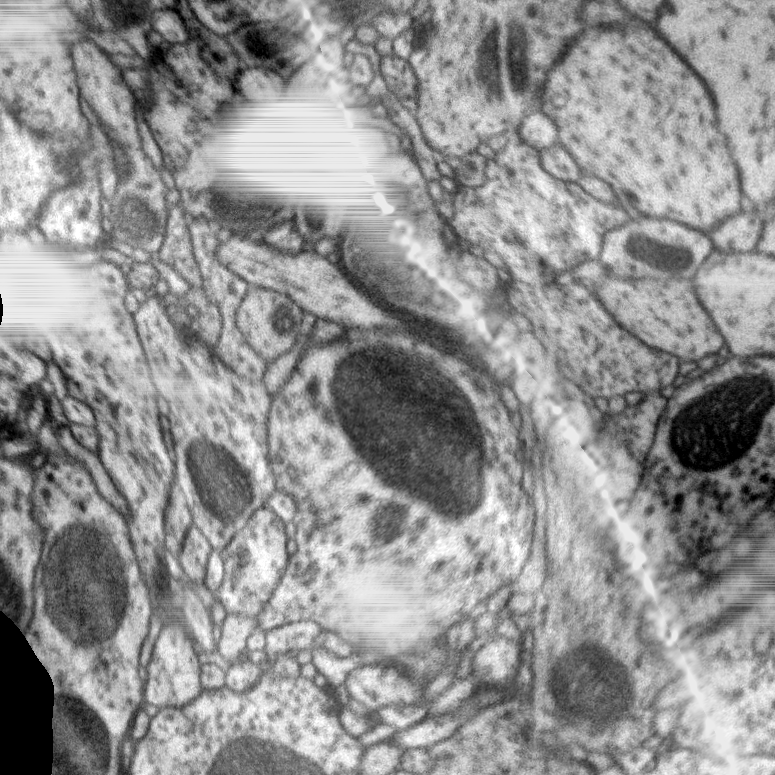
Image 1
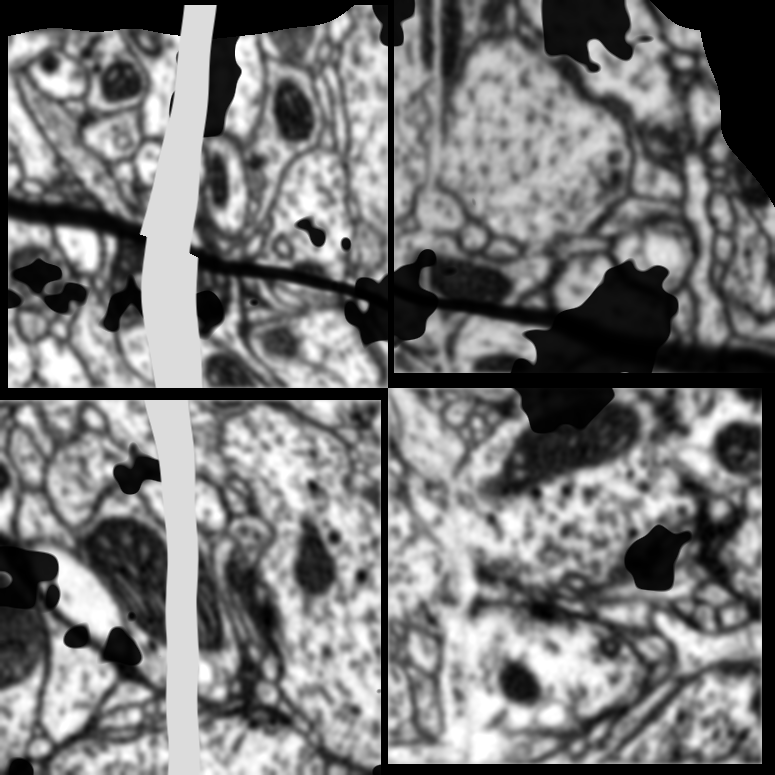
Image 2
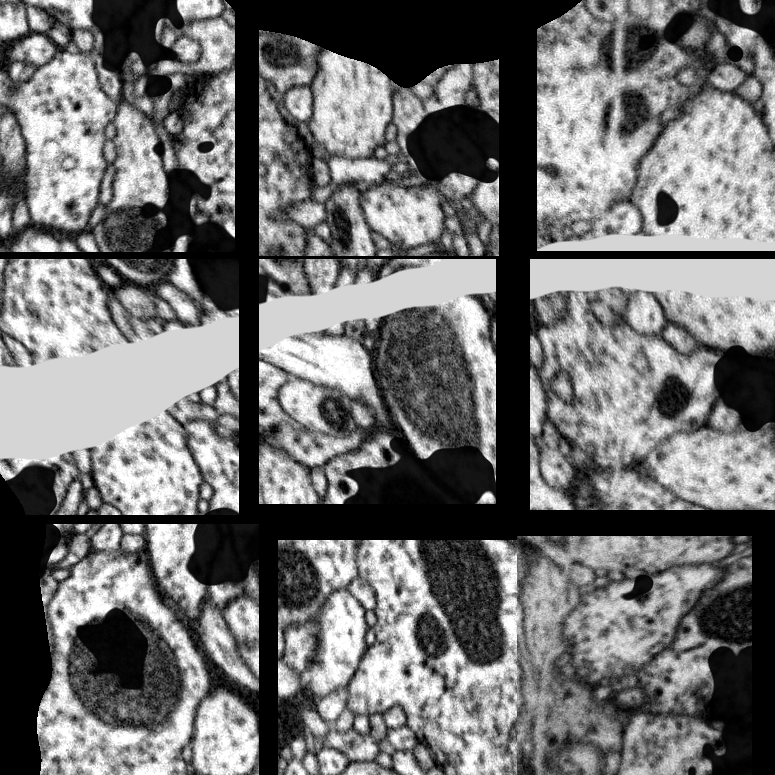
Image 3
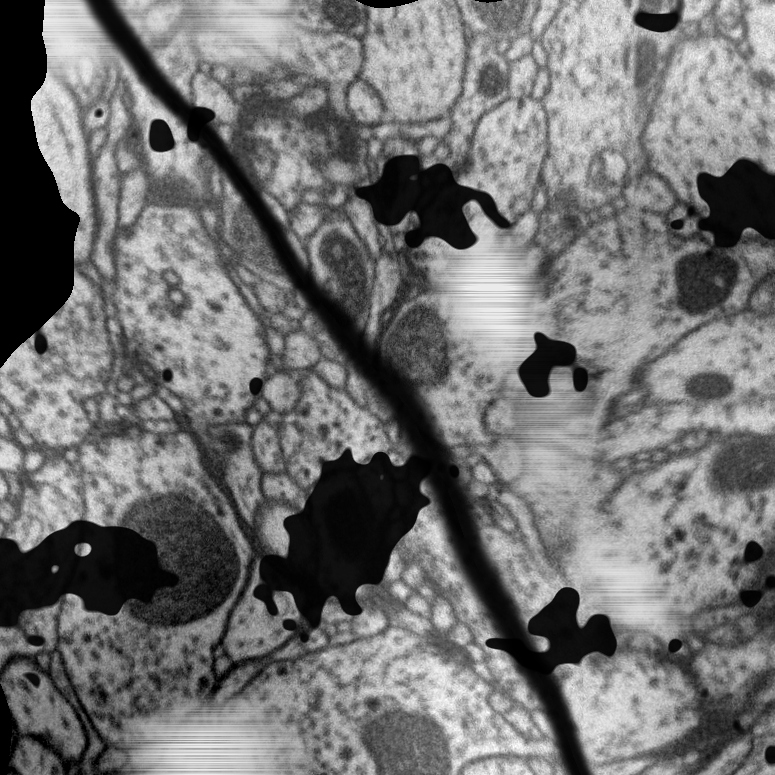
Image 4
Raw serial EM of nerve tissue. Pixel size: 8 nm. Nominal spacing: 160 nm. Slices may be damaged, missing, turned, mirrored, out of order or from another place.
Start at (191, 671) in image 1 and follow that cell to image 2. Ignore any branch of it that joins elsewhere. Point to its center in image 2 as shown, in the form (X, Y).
(77, 676)

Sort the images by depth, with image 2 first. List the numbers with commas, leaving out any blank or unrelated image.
2, 4, 3, 1

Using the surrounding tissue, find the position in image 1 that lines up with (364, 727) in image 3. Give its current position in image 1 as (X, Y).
(281, 636)

